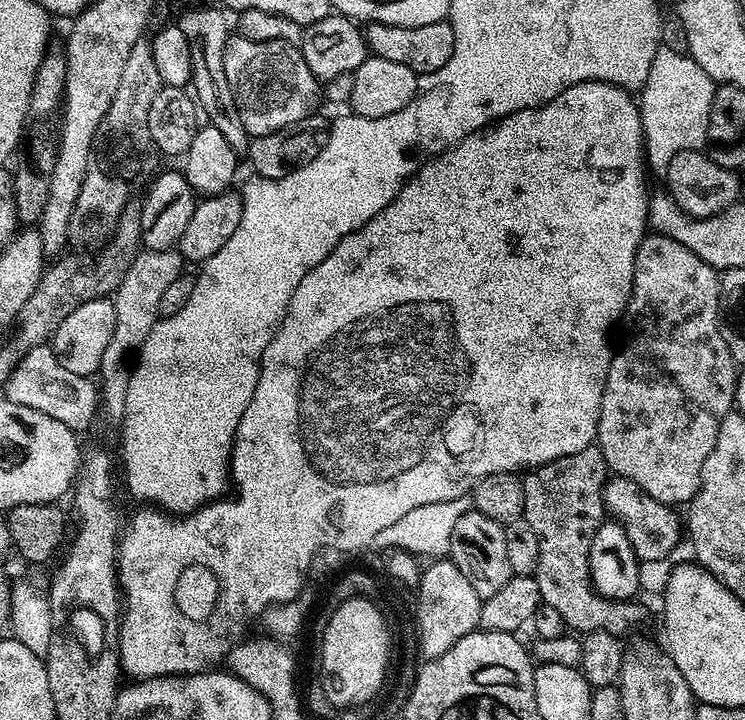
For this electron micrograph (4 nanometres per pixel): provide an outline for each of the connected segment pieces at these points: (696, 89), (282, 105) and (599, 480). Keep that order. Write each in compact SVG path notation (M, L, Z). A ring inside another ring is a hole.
M661 45L655 52L647 80L640 89L638 107L643 122L645 159L649 168L665 177L675 154L699 151L707 143L709 114L716 82L692 56Z
M232 34L222 54L222 66L249 137L269 135L301 123L317 111L316 103L321 103L321 81L306 66L306 58L295 44L283 44L280 40L250 42L250 38Z
M599 447L578 450L578 454L570 454L558 458L554 462L539 464L523 477L524 482L524 514L522 519L530 522L534 534L538 534L538 566L535 570L540 599L545 604L554 606L558 614L562 614L562 622L577 633L583 634L594 630L606 630L624 634L627 628L640 624L644 620L644 608L632 600L607 600L599 596L588 579L588 555L590 542L594 534L605 523L604 484L610 478L608 463L604 461Z

